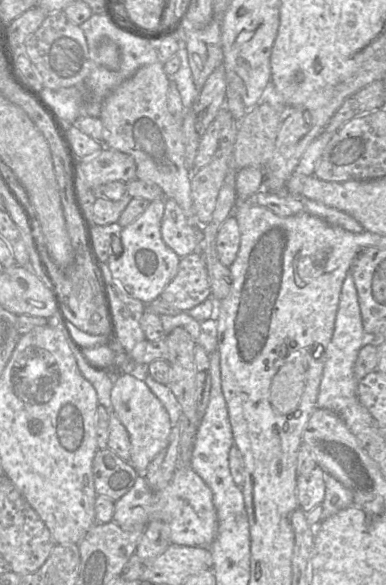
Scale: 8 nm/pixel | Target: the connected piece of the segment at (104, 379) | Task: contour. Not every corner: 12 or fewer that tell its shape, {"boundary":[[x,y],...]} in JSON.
{"boundary":[[68,338],[81,375],[93,386],[98,404],[111,410],[114,375],[93,369]]}

